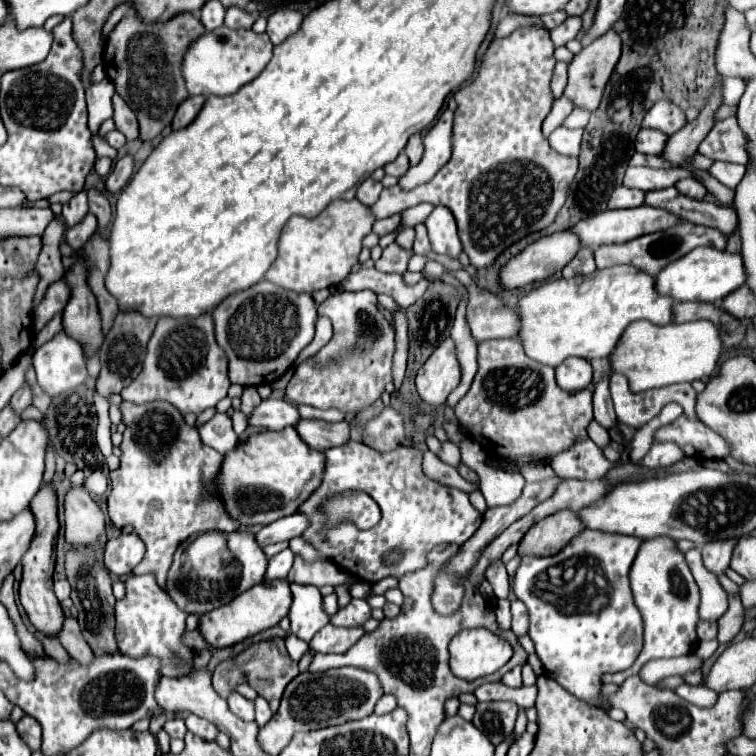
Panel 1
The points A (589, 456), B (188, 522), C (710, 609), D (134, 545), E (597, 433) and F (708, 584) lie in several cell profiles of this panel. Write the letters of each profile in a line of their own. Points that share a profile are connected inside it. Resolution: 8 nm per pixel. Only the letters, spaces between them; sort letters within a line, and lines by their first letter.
A
B
C F
D
E

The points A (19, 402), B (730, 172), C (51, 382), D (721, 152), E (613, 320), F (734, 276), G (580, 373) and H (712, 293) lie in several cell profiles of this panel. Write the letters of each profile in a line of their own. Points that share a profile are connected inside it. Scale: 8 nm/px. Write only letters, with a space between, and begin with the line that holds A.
A
B
C
D
E
F H
G

